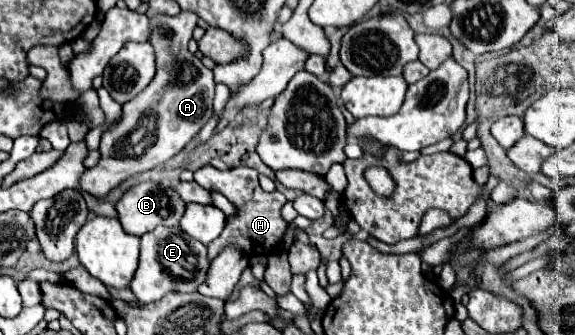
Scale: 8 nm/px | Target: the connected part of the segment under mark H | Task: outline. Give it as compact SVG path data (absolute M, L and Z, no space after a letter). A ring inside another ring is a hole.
M206 165L206 167L202 167L194 173L194 181L198 185L202 185L204 189L222 193L240 211L238 217L232 223L226 225L222 235L208 245L208 257L210 259L214 259L216 253L220 253L222 247L226 247L230 243L236 243L240 249L244 249L244 245L250 245L252 251L262 247L262 253L270 253L274 247L278 247L282 235L286 233L286 221L280 215L280 209L284 207L286 197L280 191L264 193L258 185L258 171L256 169L234 167L234 169L228 169L228 171L220 171L220 169L214 169L212 165Z

